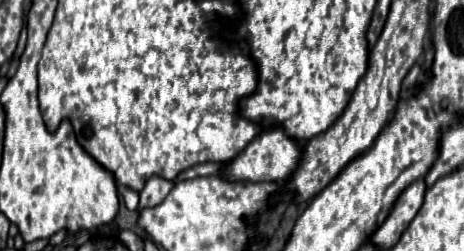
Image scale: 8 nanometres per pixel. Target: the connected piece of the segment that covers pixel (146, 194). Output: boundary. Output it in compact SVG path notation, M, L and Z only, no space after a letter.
M152 176L146 182L144 190L140 192L140 208L146 208L146 206L152 208L152 206L160 204L172 188L174 188L172 180L166 180L166 178L160 178L160 176Z

